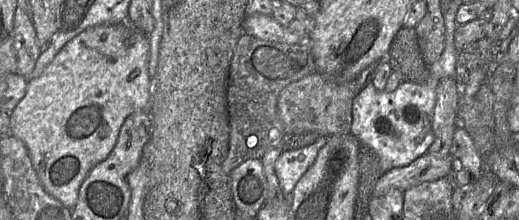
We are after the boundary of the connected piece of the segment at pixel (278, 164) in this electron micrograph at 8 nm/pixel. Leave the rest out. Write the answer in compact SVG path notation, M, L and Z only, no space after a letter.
M321 136L313 144L301 149L283 149L275 162L275 174L283 194L291 195L299 179L314 163L319 150L330 136Z

